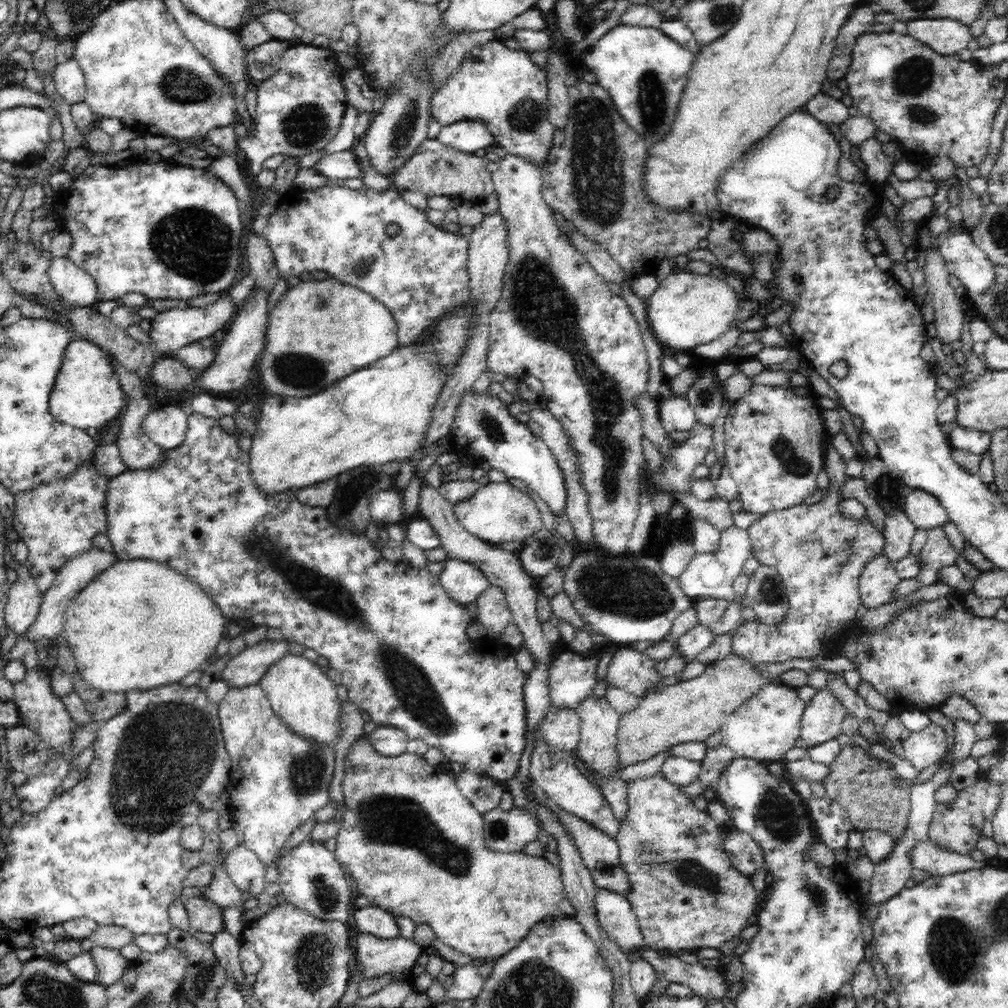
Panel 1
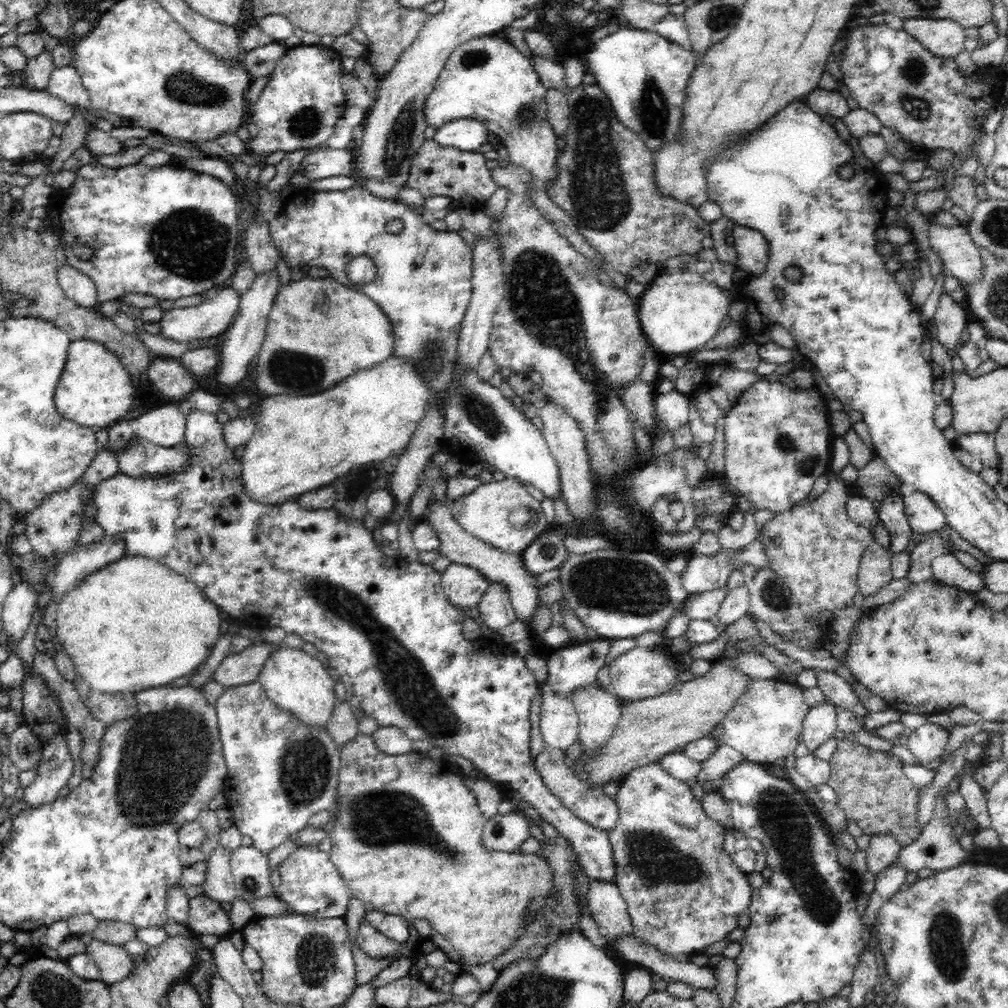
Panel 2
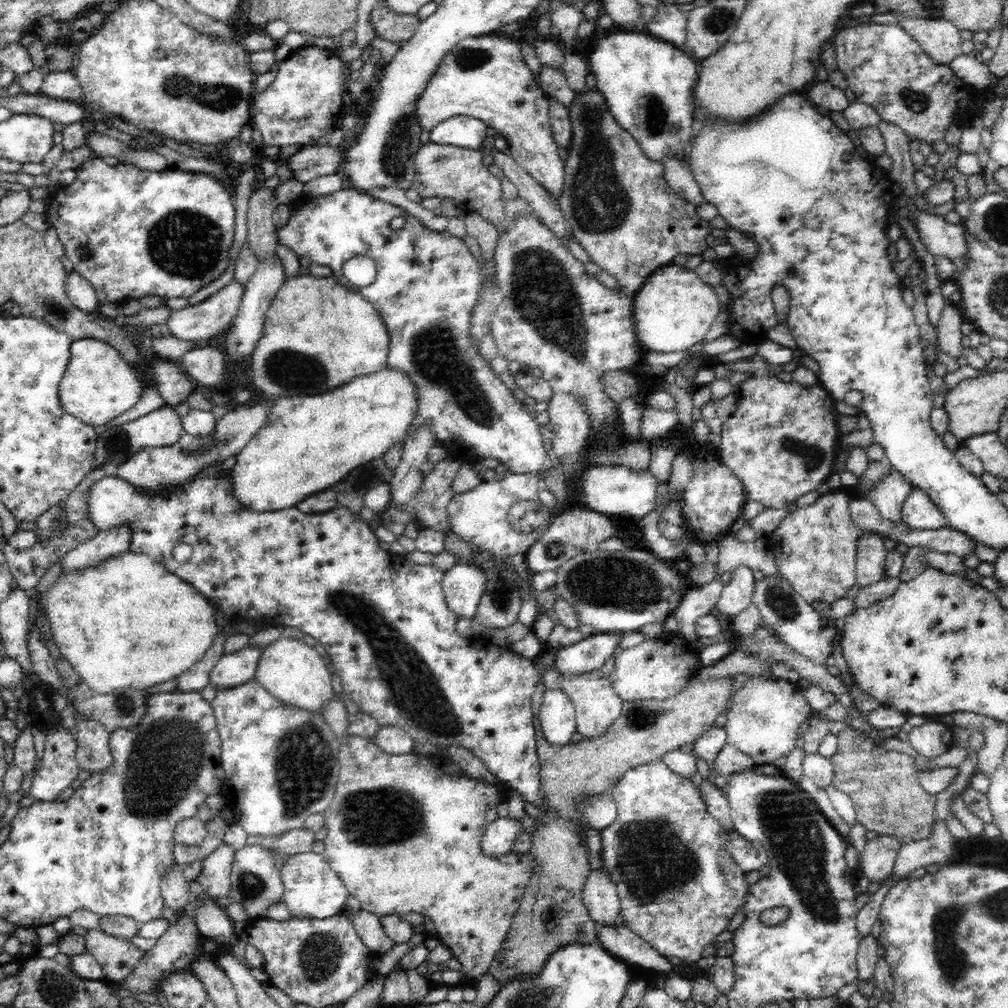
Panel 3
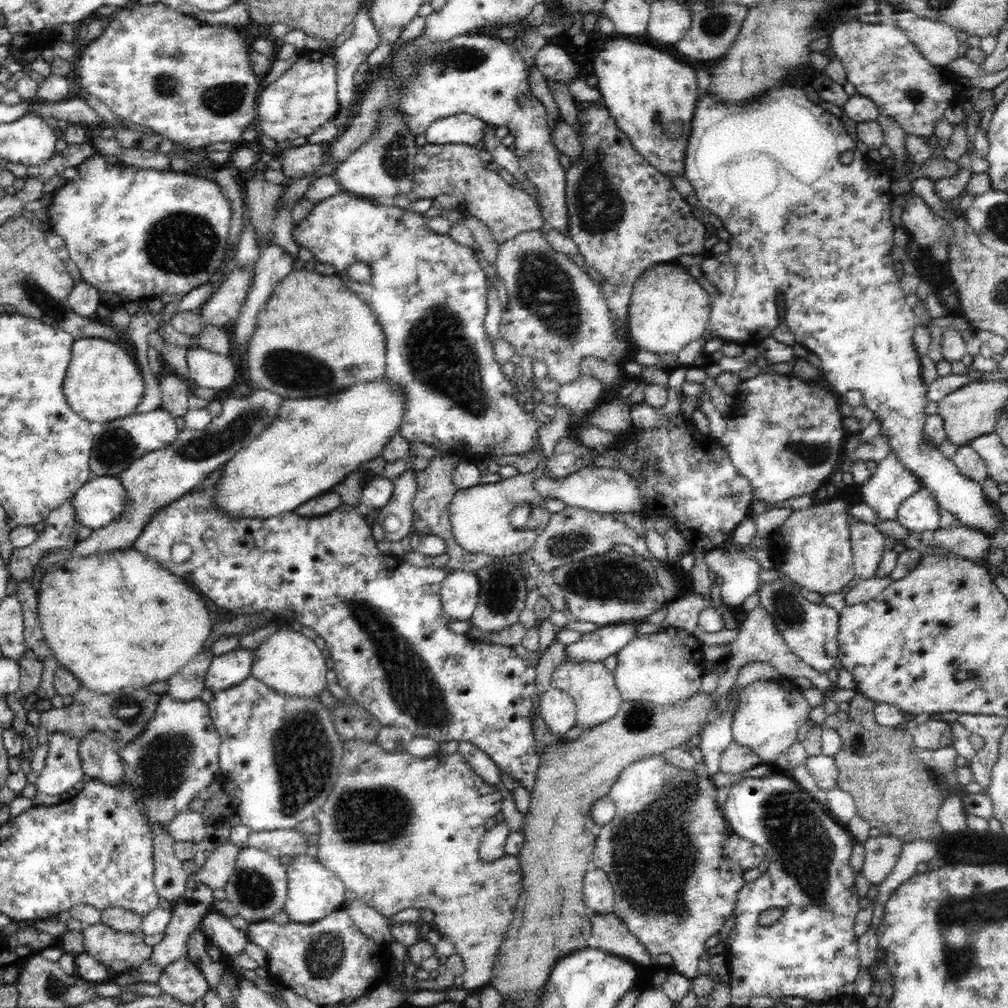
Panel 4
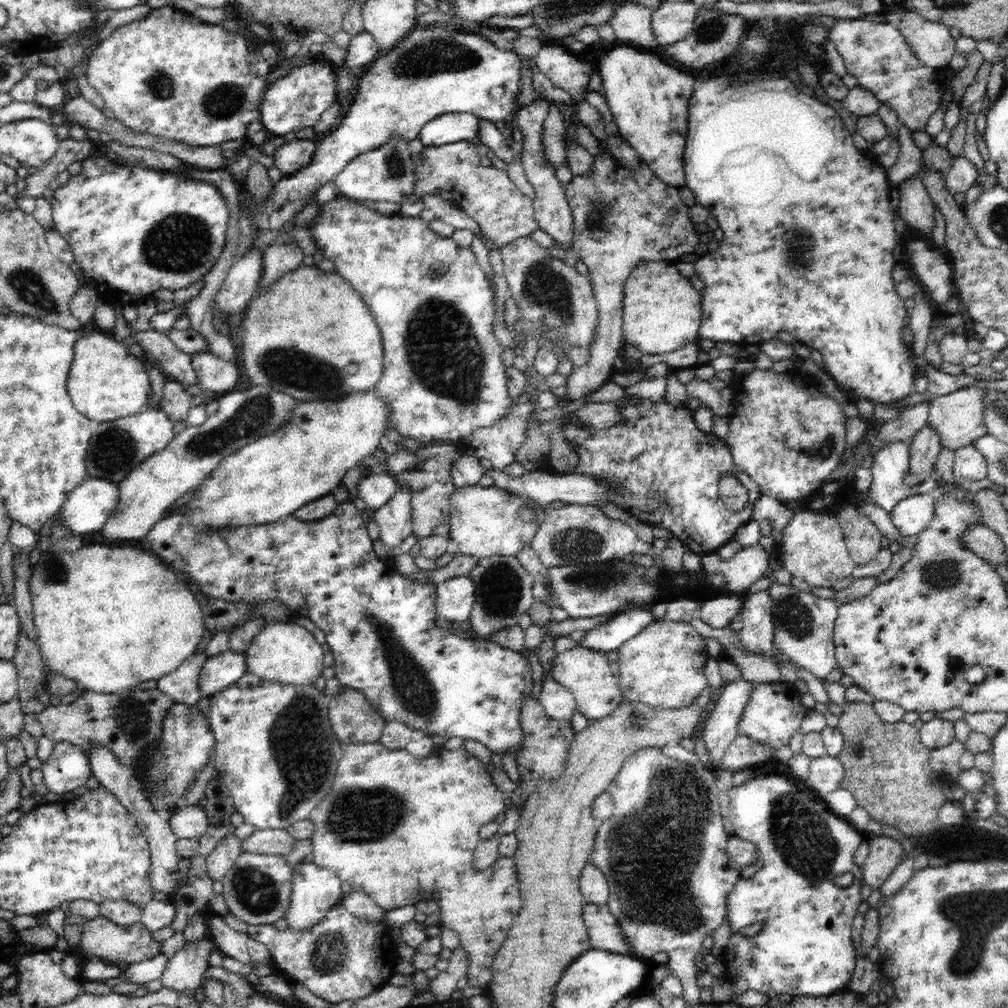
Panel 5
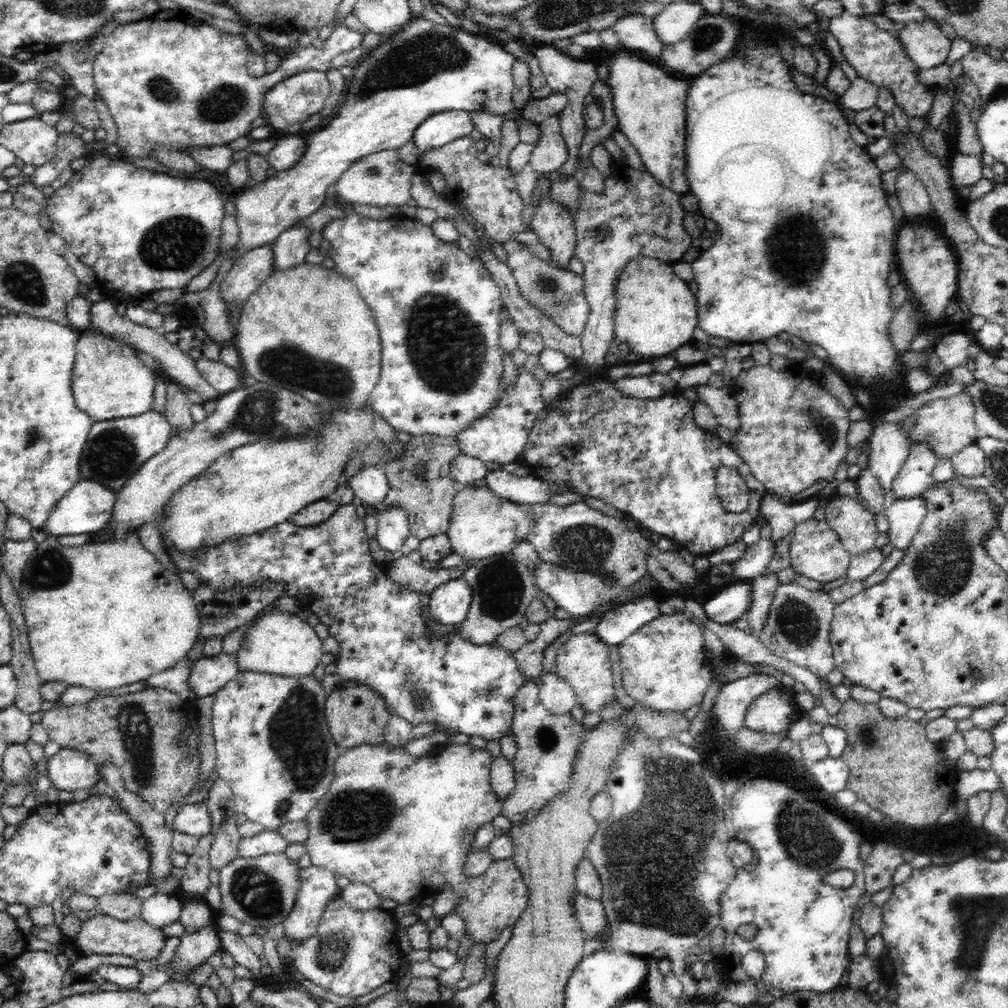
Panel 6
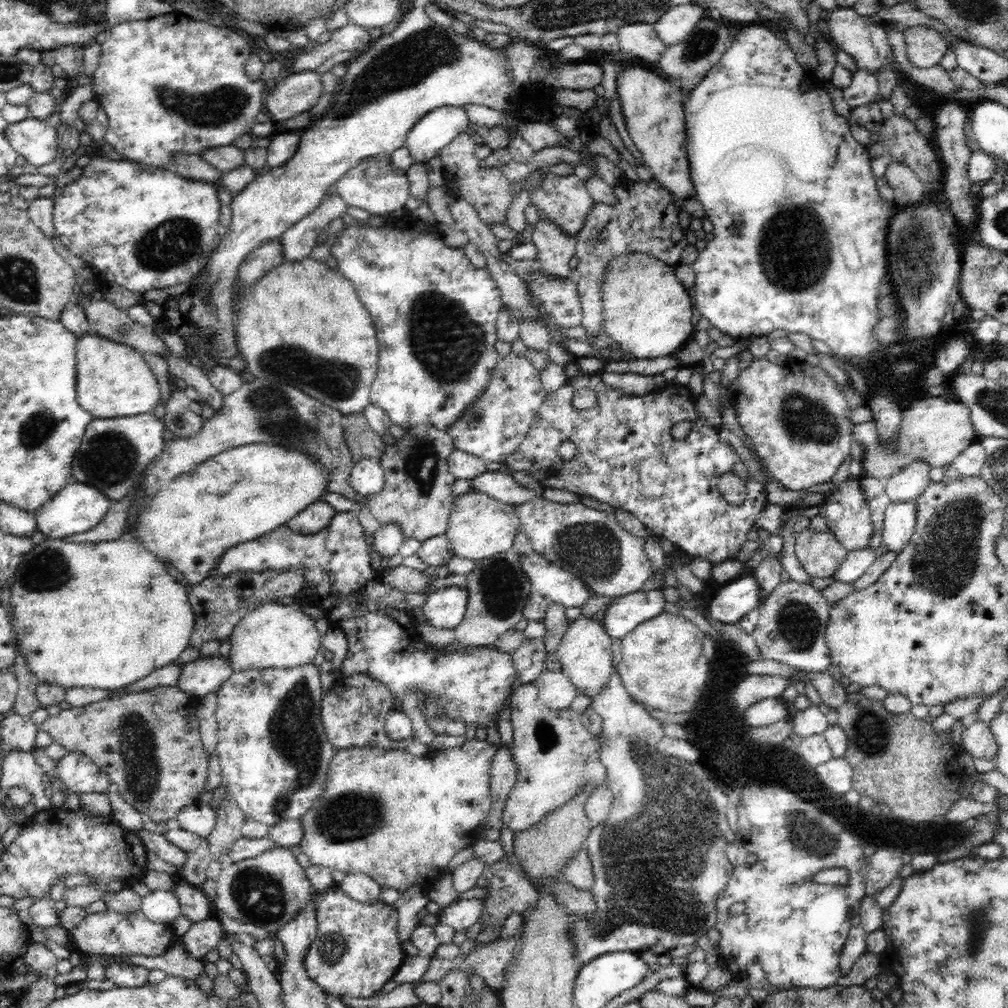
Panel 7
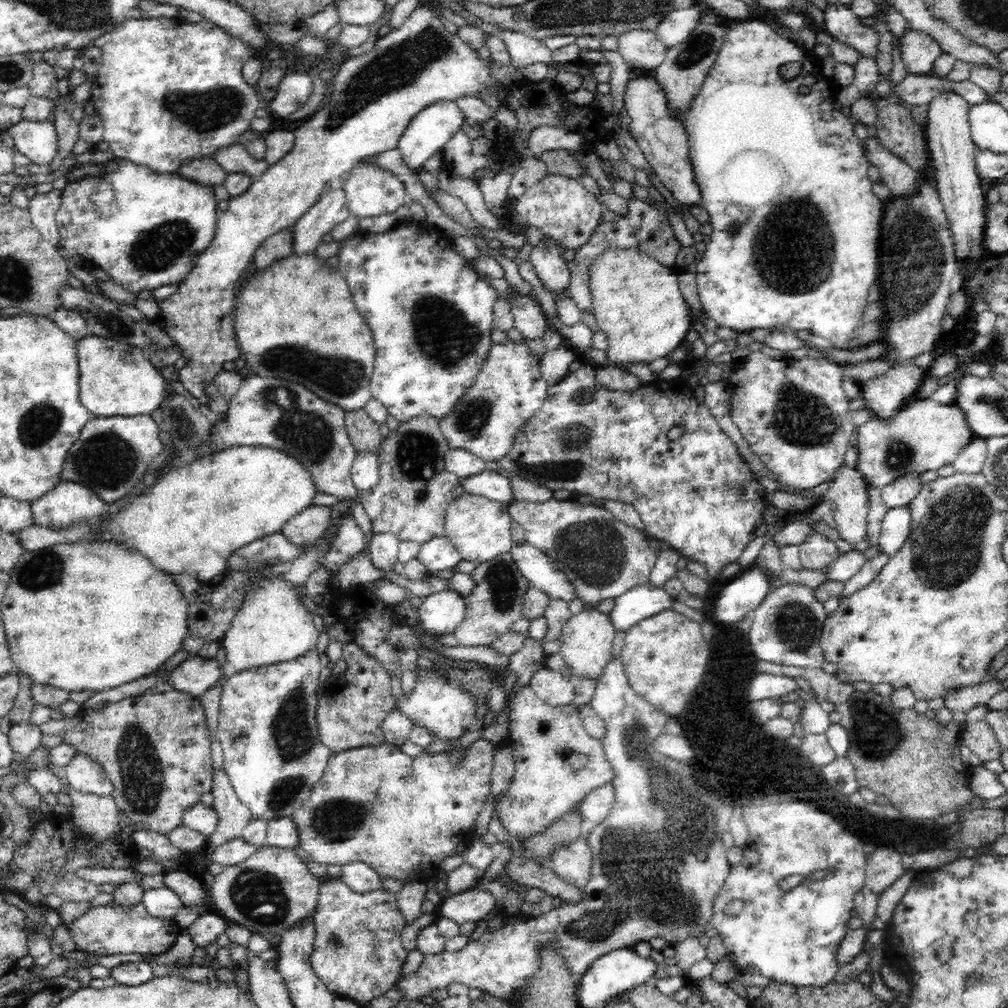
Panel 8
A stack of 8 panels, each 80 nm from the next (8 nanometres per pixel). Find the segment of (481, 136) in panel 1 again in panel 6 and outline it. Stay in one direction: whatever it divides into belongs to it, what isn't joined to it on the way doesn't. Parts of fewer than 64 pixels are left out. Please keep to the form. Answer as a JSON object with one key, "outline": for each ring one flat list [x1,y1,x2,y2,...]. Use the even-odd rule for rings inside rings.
{"outline":[[449,109,426,117,413,133,412,144,417,154,440,148,458,138,468,136,475,129,471,114,459,109]]}

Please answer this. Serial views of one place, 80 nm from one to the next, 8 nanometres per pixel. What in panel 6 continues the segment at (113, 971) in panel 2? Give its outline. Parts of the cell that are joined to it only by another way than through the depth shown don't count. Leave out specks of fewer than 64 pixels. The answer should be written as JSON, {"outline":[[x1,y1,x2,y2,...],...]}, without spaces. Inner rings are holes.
{"outline":[[101,913,82,922,80,932,77,932,73,939,76,940,82,955,88,956,92,953,105,954,106,956,108,954,122,954,139,961,156,958,162,952,167,936,161,928,148,924,141,915,130,917,128,920,120,920,118,917]]}

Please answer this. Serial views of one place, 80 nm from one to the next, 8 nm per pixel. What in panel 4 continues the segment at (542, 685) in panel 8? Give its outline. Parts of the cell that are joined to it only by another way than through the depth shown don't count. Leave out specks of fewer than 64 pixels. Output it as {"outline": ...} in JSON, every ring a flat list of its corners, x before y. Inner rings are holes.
{"outline":[[550,686,546,692,540,695,539,715,550,725,552,733,558,733,564,737,574,722,576,722,576,709,572,697,563,690]]}

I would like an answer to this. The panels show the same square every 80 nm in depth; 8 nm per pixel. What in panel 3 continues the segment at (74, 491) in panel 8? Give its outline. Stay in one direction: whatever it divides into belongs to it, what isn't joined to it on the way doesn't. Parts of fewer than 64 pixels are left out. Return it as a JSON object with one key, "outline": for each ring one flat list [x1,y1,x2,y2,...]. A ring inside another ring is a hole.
{"outline":[[225,460,216,463,215,466,208,467,206,471,200,471,195,479,191,480,186,487,180,487,170,495,144,494,132,487,128,481,124,481,117,474,111,473,108,476,100,477,96,480,85,494,85,506,88,515,88,522,99,531,114,529,118,524,131,524,132,531,136,534,134,549,136,552,157,559,170,573,176,574,181,580,190,583,206,599,220,611,227,615,242,616,246,620,260,620,263,626,281,625,283,627,298,628,311,641,322,644,326,650,327,661,331,661,336,669,335,674,342,681,343,692,350,700,358,705,359,710,372,715,381,727,405,728,409,735,419,742,428,742,438,746,442,752,450,746,462,746,466,748,482,761,482,764,489,768,496,780,506,784,516,790,525,802,534,804,537,809,544,805,544,795,540,790,540,759,536,749,536,726,534,726,534,714,532,706,532,695,539,684,539,670,532,665,531,659,524,658,514,651,506,654,486,654,484,648,478,648,470,644,470,638,462,637,456,631,456,622,459,617,448,609,443,594,442,580,445,572,432,565,420,565,404,560,404,572,402,576,392,574,392,558,390,552,384,551,379,546,378,538,372,532,372,528,365,523,360,514,352,512,350,508,336,505,332,510,323,513,306,514,296,506,276,512,258,512,244,507,238,503,234,497,234,485,230,477,230,469,223,470,222,464],[180,544,192,546,194,553,186,560,186,564,178,564,174,560,174,547]]}

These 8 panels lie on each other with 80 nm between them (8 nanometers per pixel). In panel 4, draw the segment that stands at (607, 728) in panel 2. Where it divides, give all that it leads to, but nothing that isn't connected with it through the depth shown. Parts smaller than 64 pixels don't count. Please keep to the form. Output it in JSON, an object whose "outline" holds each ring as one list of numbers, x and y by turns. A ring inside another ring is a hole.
{"outline":[[566,657,562,661,552,674,551,686,567,692,572,697,577,706,576,720,579,722,580,728,588,730,593,725,602,724,602,722,616,716,616,712,624,700,616,688,615,672,609,672,600,660,591,662,587,659]]}

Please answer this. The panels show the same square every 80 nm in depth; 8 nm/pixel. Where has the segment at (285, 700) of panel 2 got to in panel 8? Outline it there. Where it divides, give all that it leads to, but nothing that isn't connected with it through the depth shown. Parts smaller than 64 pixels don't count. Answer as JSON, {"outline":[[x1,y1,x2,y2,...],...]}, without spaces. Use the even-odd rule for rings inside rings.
{"outline":[[271,575,259,579,252,589,249,589,249,594,235,618,229,622,226,636,218,640,228,654,228,674,292,660,293,657,313,648,320,636,312,621,314,614,310,614,310,610,306,610,298,600,300,594,307,590,303,585,294,588,290,583,286,583,282,575]]}

